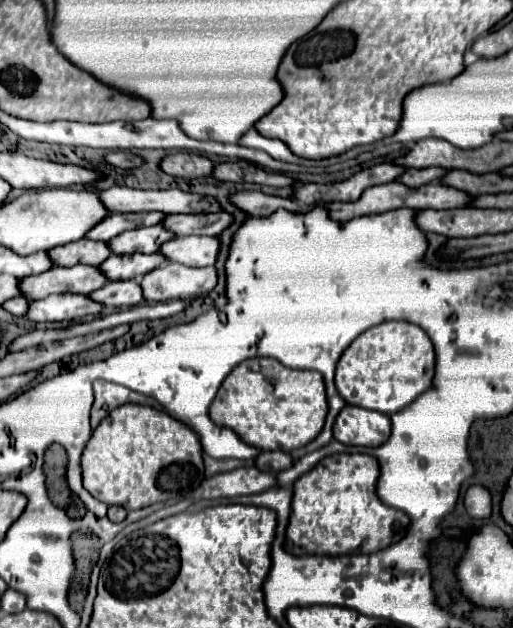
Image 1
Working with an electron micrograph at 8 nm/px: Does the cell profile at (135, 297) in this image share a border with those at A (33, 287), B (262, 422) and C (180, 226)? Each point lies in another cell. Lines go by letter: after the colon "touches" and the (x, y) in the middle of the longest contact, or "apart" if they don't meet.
A: touches (97, 288)
B: apart
C: apart

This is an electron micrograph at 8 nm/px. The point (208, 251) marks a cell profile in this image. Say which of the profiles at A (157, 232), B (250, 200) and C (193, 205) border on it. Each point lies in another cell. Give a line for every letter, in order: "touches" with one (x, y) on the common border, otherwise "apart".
A: touches (167, 243)
B: apart
C: apart

